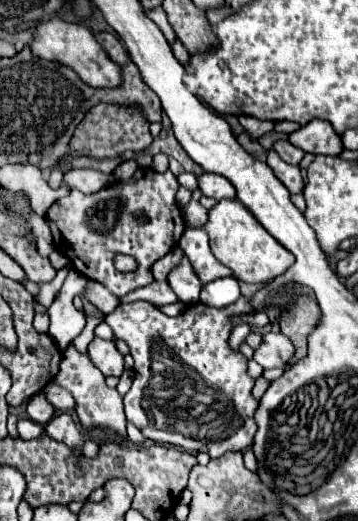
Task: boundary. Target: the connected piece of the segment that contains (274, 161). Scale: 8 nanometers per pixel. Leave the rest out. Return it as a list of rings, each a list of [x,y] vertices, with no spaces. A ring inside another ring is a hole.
[[[272,149],[268,151],[268,161],[266,161],[266,163],[270,165],[270,169],[274,171],[274,175],[282,181],[282,185],[284,185],[290,193],[302,193],[304,183],[302,183],[300,167],[284,163],[284,161],[278,157],[278,153],[272,151]]]

